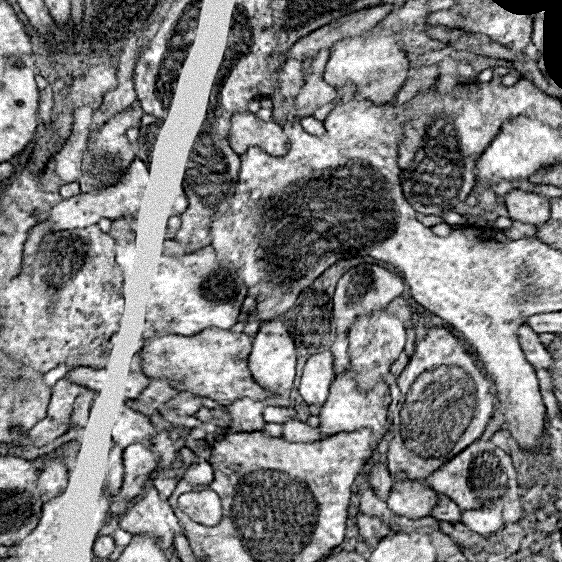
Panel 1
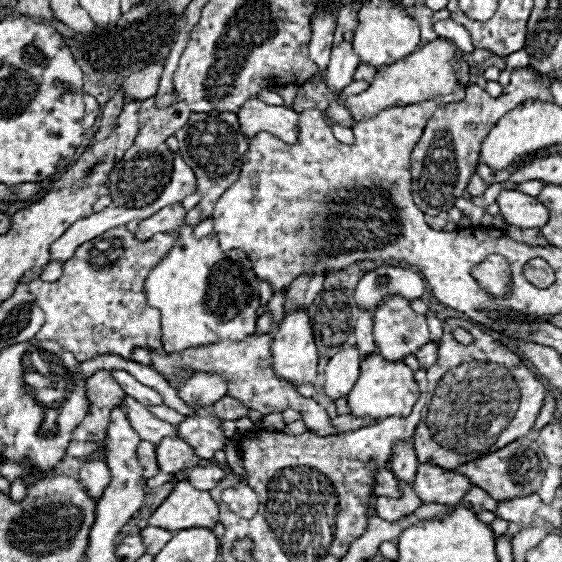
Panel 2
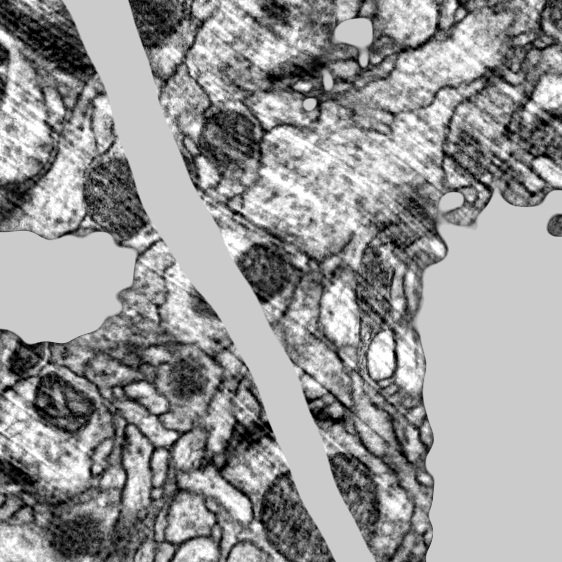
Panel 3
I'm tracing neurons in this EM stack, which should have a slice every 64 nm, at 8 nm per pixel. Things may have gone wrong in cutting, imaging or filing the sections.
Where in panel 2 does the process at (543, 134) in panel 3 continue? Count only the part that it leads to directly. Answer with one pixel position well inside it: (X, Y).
(552, 170)

